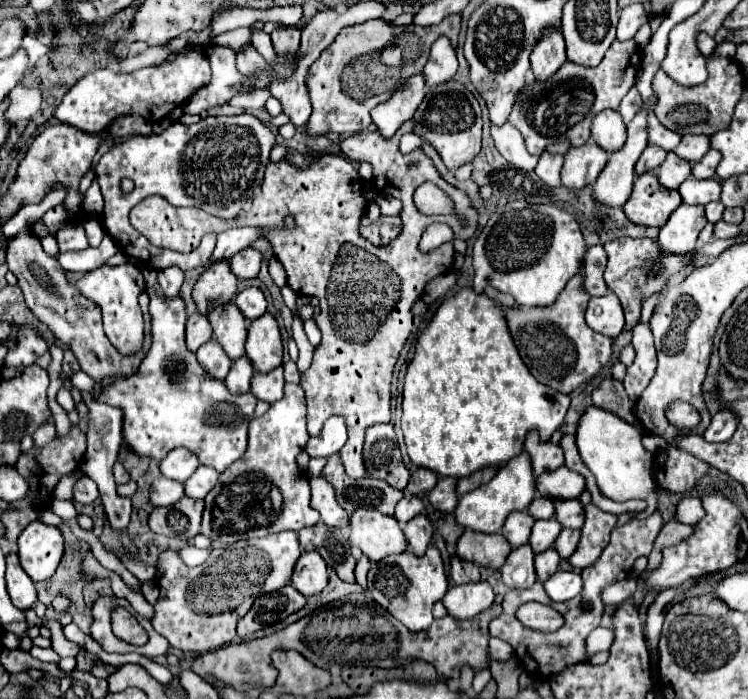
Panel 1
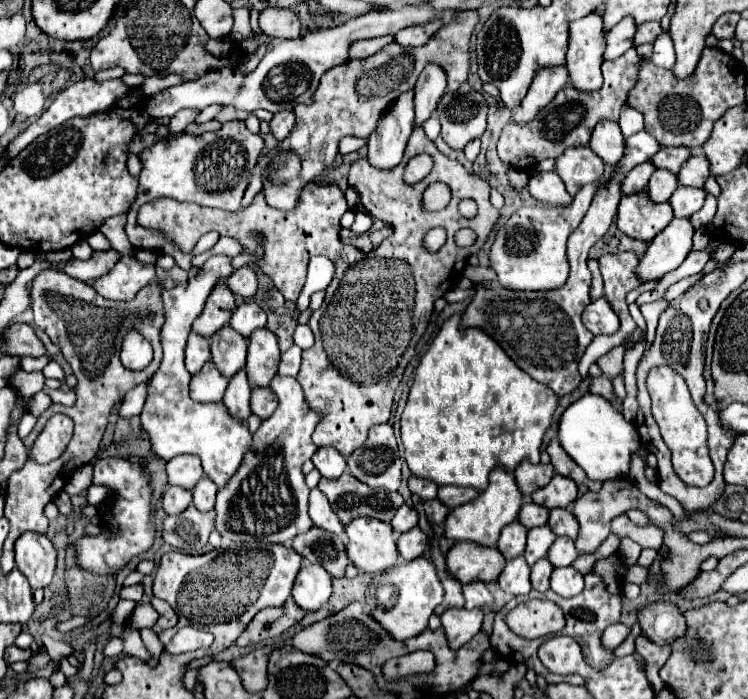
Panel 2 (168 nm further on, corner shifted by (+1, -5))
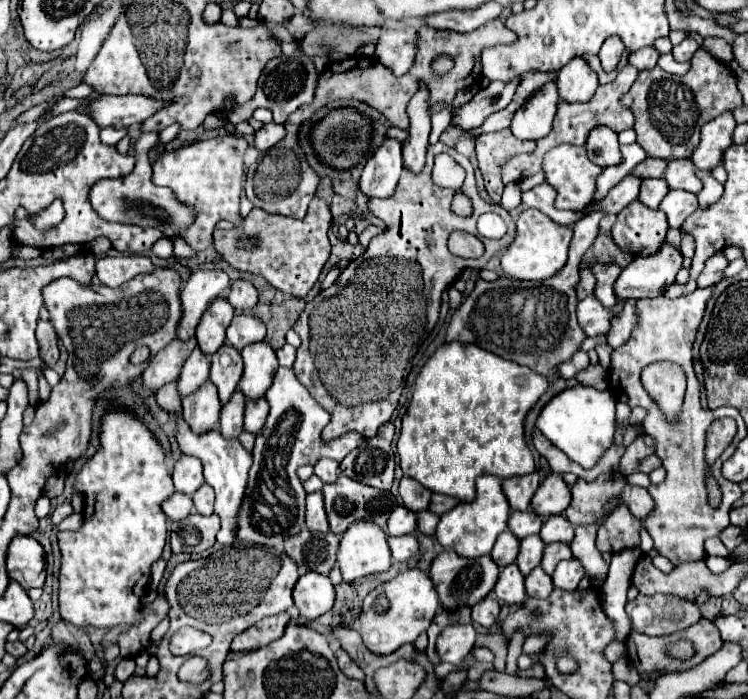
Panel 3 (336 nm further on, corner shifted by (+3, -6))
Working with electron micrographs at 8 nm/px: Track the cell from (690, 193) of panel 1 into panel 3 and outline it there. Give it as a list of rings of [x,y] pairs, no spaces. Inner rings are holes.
[[[670,191],[658,209],[662,209],[668,217],[670,227],[680,229],[680,225],[684,223],[686,217],[690,217],[698,207],[698,197],[694,193],[688,191]]]

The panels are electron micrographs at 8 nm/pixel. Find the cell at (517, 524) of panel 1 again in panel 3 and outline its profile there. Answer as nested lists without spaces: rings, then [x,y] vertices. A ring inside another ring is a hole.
[[[504,531],[498,537],[498,541],[496,541],[490,557],[494,559],[494,563],[498,563],[500,569],[504,569],[506,565],[510,565],[510,563],[516,561],[518,551],[520,551],[520,541],[514,535],[510,535],[510,531]]]

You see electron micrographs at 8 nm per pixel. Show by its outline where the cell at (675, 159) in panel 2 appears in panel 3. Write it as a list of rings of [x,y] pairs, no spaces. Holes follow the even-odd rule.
[[[648,157],[638,167],[634,167],[632,175],[638,175],[640,179],[648,179],[648,177],[662,177],[664,171],[666,171],[666,161],[664,159],[652,159],[652,157]]]

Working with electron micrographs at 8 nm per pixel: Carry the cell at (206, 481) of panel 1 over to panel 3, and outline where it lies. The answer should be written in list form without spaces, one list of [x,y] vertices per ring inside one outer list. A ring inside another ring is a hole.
[[[202,485],[194,495],[194,507],[200,515],[212,515],[214,513],[214,489],[210,485]]]

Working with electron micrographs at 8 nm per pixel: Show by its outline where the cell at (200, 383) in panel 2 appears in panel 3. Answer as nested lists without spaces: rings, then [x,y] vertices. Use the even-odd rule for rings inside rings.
[[[206,381],[196,393],[182,399],[182,417],[196,435],[202,435],[218,427],[220,407],[216,387]]]

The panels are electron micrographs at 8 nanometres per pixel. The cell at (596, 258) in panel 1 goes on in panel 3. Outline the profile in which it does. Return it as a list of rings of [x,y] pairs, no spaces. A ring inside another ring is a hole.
[[[582,269],[580,271],[580,281],[578,281],[578,287],[576,287],[578,299],[594,295],[594,285],[596,285],[596,279],[594,279],[592,271],[590,269]]]

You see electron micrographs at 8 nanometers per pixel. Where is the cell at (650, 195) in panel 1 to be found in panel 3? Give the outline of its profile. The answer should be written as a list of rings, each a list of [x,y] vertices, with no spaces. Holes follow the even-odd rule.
[[[634,201],[618,213],[612,239],[630,255],[654,255],[664,245],[666,231],[668,223],[662,211],[652,211],[640,201]]]

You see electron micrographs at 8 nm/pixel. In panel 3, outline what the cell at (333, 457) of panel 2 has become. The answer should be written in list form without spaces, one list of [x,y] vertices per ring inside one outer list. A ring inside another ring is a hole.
[[[320,459],[314,465],[314,473],[324,481],[324,483],[334,483],[338,479],[338,463],[334,459]]]

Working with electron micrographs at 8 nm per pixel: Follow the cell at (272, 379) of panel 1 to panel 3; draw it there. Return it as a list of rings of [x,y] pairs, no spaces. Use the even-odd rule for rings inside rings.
[[[264,397],[262,399],[248,399],[246,411],[244,411],[244,429],[256,435],[264,427],[266,415],[268,415],[268,403]]]

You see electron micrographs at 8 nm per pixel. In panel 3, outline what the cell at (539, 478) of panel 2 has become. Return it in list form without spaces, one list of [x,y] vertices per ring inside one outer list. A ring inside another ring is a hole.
[[[530,473],[524,477],[510,477],[502,481],[504,495],[514,511],[526,511],[530,507],[530,499],[540,485],[538,473]]]

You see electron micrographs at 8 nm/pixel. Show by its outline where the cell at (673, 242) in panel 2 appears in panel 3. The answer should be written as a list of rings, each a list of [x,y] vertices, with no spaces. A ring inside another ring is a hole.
[[[664,243],[664,247],[650,257],[634,257],[634,261],[620,273],[614,283],[616,303],[630,299],[652,299],[666,293],[682,267],[682,255]]]

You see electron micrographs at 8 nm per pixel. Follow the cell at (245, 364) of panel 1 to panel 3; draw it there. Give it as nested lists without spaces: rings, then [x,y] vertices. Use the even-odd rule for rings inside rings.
[[[234,391],[230,401],[222,407],[220,413],[220,427],[218,431],[224,435],[224,439],[236,439],[242,433],[242,421],[244,421],[244,395],[242,391]]]

